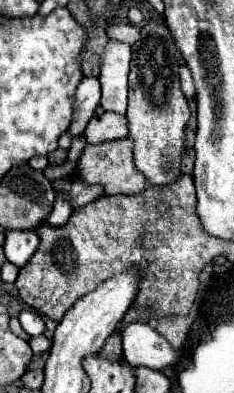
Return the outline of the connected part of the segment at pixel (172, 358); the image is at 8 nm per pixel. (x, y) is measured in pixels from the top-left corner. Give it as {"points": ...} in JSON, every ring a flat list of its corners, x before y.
{"points":[[132,322,122,328,124,358,132,366,164,370,178,362,174,346,148,322]]}

